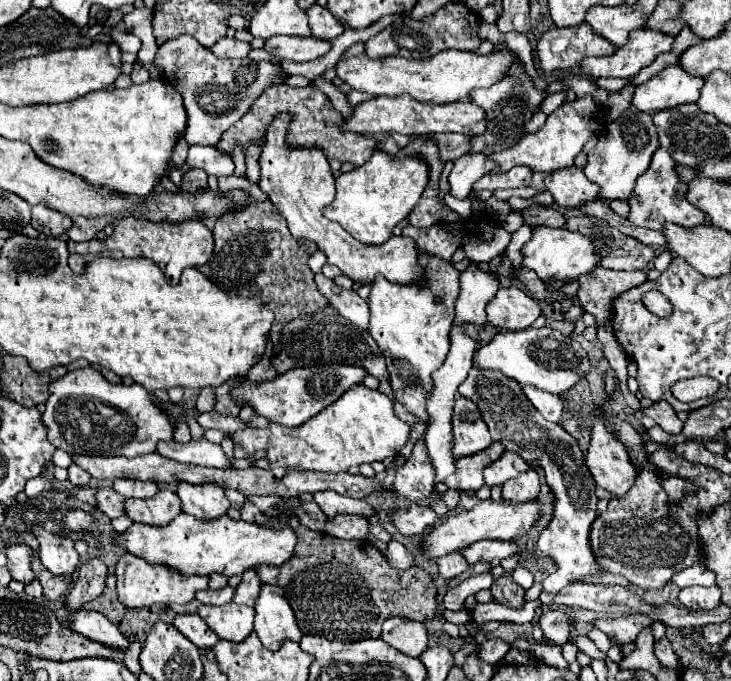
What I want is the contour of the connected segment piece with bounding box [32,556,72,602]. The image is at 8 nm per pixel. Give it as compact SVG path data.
M34 556L34 560L32 560L32 570L34 570L34 574L36 574L36 580L38 580L38 582L42 584L42 588L44 588L44 598L50 600L50 602L62 598L62 596L68 592L70 584L72 584L70 576L54 576L54 574L50 574L50 572L42 566L42 562L40 562L38 556Z

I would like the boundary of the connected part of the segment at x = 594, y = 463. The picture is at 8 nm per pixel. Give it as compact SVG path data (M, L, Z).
M596 420L584 462L594 482L610 492L612 498L624 496L636 480L636 470L628 460L624 446L606 430L602 420Z

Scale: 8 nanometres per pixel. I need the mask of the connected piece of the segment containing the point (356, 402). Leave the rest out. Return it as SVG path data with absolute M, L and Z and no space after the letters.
M358 384L350 388L340 400L330 404L320 416L314 416L312 420L304 422L300 428L284 428L282 424L268 424L266 428L244 428L236 434L232 434L234 440L234 458L254 458L256 452L264 450L264 458L270 464L270 470L316 470L316 472L348 472L350 466L360 466L364 462L374 462L374 460L384 460L386 456L396 456L400 448L408 440L410 426L402 422L394 410L392 410L392 400L384 396L378 390L370 390L364 384Z

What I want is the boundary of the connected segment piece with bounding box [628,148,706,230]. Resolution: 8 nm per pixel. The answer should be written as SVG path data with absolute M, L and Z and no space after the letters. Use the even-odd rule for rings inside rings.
M658 148L652 156L650 168L636 180L634 192L628 200L628 204L630 204L628 220L632 224L650 228L650 230L662 230L666 222L674 222L674 224L680 224L686 228L704 224L704 220L706 220L704 214L686 200L688 186L676 176L674 168L676 168L676 162L672 160L672 156L668 152L664 152L664 148Z

